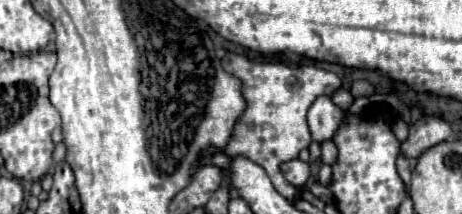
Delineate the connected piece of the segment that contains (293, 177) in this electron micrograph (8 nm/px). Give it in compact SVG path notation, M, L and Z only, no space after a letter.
M292 159L292 161L288 161L288 163L282 163L282 175L294 185L294 187L302 187L306 181L308 181L308 177L310 177L310 167L308 167L308 163L304 163L304 161L300 161L300 159Z

